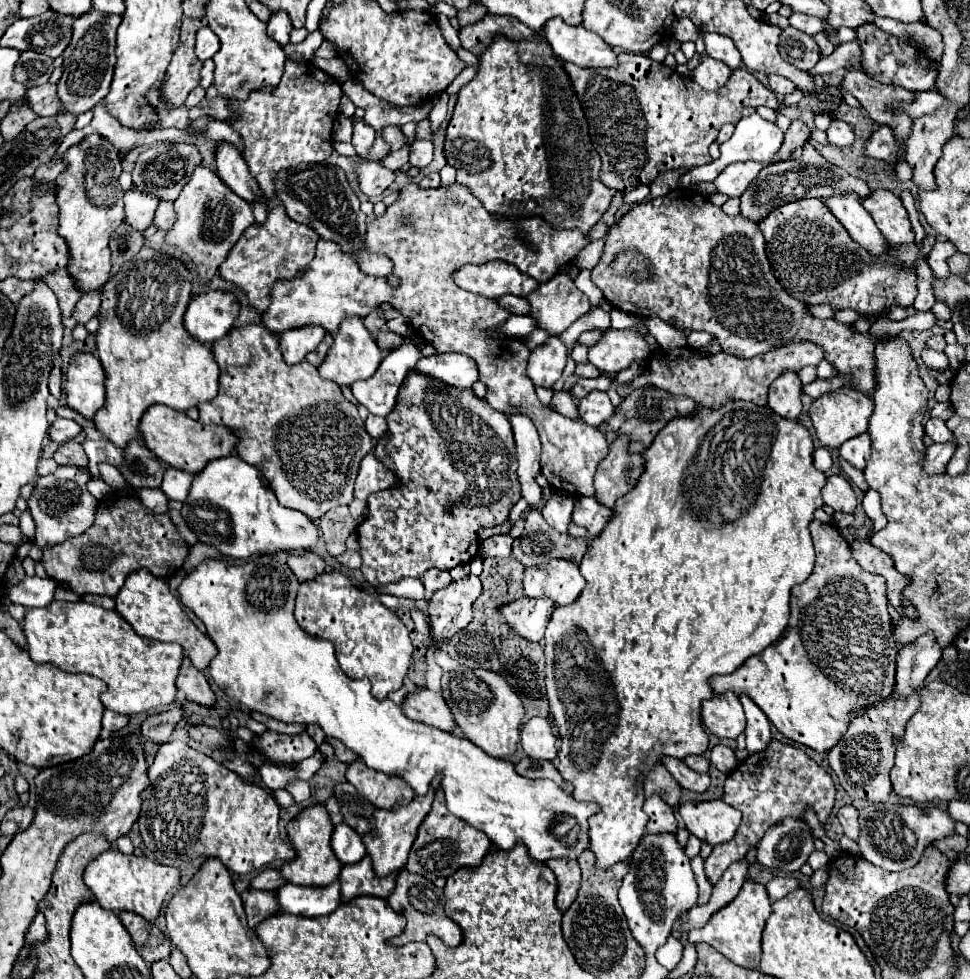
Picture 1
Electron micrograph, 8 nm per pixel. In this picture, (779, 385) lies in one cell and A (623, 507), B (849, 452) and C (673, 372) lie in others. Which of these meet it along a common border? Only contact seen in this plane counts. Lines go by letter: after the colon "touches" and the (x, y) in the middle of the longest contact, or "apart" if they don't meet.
A: touches (780, 415)
B: apart
C: touches (773, 382)

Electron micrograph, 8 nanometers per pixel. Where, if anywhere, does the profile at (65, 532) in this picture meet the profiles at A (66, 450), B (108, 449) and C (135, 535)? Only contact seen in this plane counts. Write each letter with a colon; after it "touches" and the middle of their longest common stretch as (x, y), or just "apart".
A: touches (72, 465)
B: touches (89, 472)
C: touches (76, 535)

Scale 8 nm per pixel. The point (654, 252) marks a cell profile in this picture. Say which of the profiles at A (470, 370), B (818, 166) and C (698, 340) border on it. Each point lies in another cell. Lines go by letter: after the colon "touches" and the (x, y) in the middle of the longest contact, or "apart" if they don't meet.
A: apart
B: touches (749, 218)
C: touches (703, 331)

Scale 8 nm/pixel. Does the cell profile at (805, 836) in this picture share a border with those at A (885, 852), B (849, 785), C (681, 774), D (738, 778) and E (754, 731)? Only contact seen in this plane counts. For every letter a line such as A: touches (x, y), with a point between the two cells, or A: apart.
A: apart
B: apart
C: apart
D: touches (778, 823)
E: apart

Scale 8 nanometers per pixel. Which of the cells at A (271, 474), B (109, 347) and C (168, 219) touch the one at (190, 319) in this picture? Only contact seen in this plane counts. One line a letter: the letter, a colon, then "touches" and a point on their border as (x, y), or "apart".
A: touches (221, 337)
B: touches (185, 326)
C: apart

